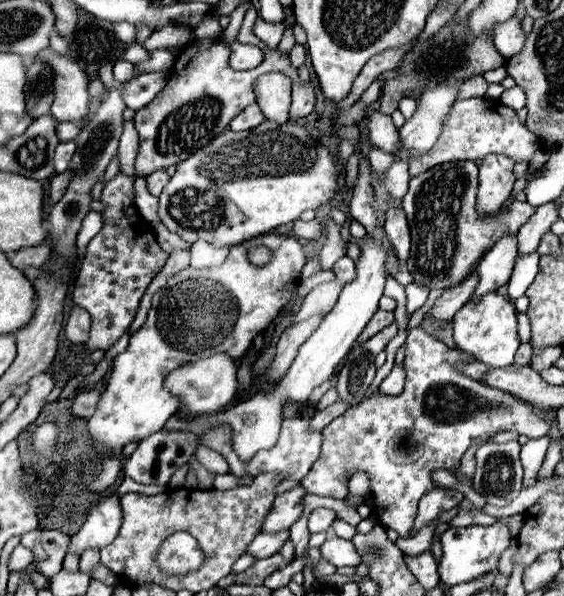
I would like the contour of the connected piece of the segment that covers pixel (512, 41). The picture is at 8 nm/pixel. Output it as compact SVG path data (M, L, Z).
M517 16L497 24L493 28L493 42L495 42L495 48L499 50L501 56L509 58L513 54L517 54L525 42L525 34L521 30L521 22Z

